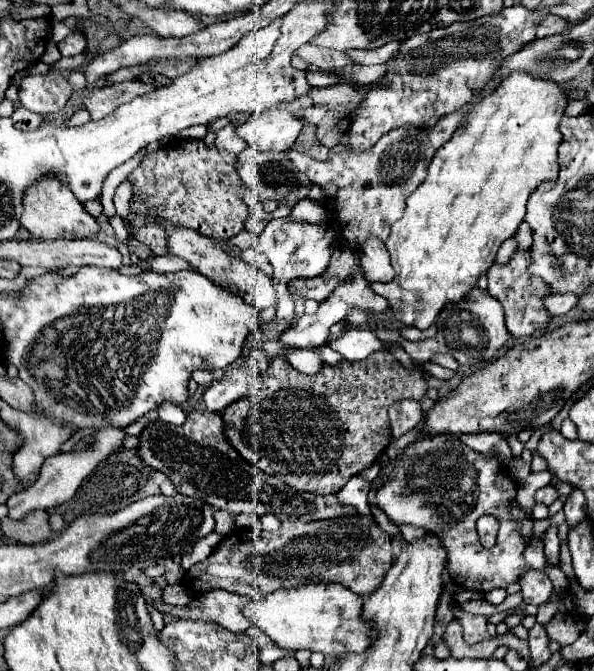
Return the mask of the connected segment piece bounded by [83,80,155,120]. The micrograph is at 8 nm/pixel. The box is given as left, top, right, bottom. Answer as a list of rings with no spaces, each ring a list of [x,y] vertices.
[[[139,80],[103,86],[103,88],[95,88],[95,90],[87,92],[83,96],[83,106],[91,112],[91,120],[101,120],[101,118],[109,116],[113,110],[117,110],[117,106],[131,102],[133,98],[147,94],[151,90],[155,90],[155,84],[139,82]]]

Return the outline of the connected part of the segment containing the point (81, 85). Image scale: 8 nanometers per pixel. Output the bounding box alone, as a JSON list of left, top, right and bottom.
[67,70,87,92]

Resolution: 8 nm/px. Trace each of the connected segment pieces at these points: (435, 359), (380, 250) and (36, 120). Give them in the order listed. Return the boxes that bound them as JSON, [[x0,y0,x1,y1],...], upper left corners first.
[[430,353,459,371],[361,238,393,282],[11,106,43,131]]

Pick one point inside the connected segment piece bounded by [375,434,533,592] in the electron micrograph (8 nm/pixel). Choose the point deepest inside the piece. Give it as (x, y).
(437, 483)

